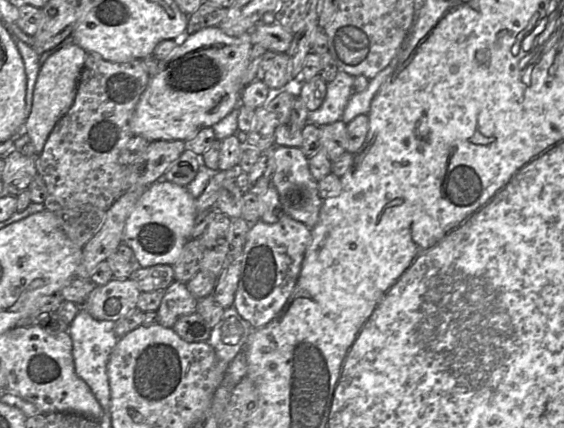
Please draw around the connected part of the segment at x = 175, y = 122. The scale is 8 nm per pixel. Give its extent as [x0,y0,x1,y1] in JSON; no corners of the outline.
[131,27,252,141]

